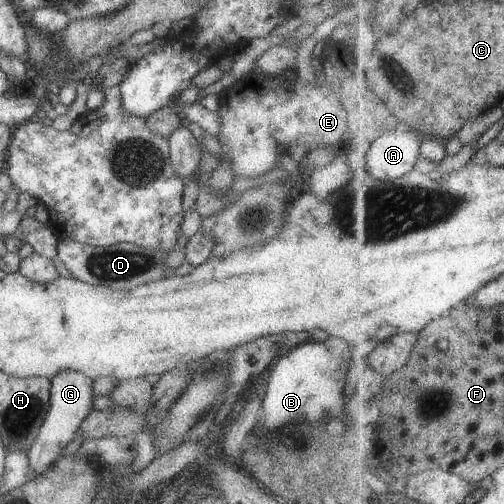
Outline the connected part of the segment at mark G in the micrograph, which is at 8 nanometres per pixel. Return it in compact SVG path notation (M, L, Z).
M64 370L50 378L49 408L38 428L38 435L27 452L28 468L34 475L51 468L68 444L77 440L79 425L93 408L92 380L77 371Z

